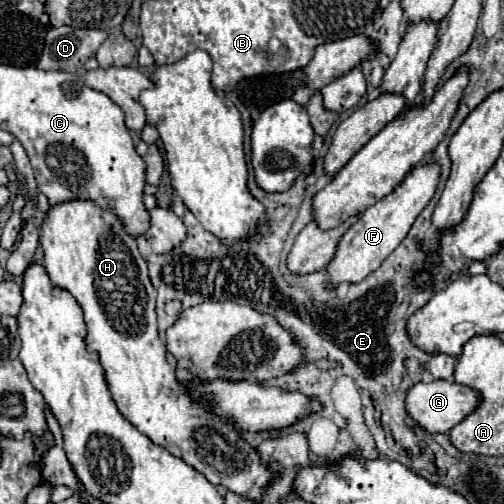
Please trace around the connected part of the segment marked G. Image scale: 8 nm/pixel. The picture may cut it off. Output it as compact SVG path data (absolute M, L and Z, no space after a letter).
M433 380L427 384L419 382L407 390L407 398L405 398L409 418L415 420L429 434L449 432L467 414L471 414L471 410L475 410L477 404L479 404L479 394L475 390L471 390L469 386L455 384L453 380Z

